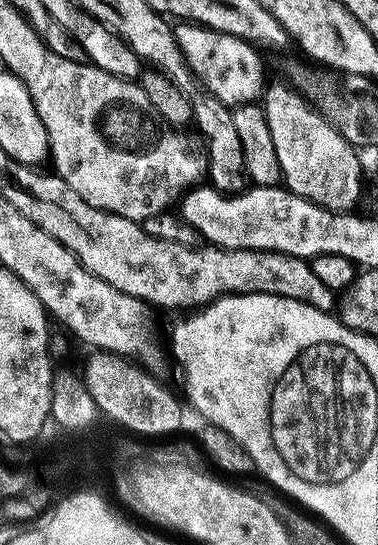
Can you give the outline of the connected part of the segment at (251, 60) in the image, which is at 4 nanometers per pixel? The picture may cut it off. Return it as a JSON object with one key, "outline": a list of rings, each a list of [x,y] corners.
{"outline":[[[179,22],[173,28],[175,41],[192,76],[222,104],[238,106],[258,101],[265,91],[263,64],[254,47],[246,40],[215,32],[196,22]]]}

